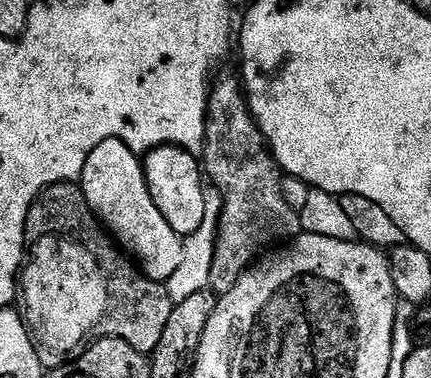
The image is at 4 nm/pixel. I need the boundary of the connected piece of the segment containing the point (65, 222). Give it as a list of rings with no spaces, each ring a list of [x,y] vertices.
[[[78,183],[50,185],[32,203],[26,216],[26,251],[20,270],[20,291],[24,295],[26,326],[32,327],[30,335],[38,335],[40,343],[56,353],[70,351],[76,345],[83,353],[94,342],[115,337],[136,347],[136,351],[153,354],[156,343],[160,343],[160,335],[164,335],[168,315],[172,315],[175,307],[165,284],[147,277],[115,244],[90,210]]]

